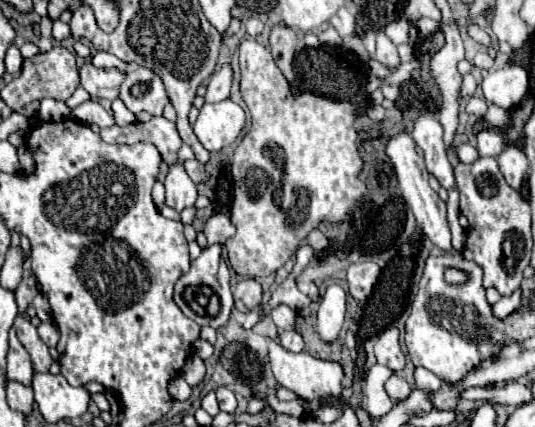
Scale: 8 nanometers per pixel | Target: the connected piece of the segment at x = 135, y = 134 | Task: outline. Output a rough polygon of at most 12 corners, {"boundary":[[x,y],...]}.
{"boundary":[[165,118],[143,122],[143,130],[101,132],[109,142],[151,142],[167,164],[177,164],[181,138]]}

